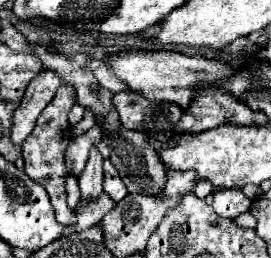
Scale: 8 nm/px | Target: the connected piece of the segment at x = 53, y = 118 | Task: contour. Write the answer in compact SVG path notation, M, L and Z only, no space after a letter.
M60 84L60 88L56 90L56 96L52 98L52 102L38 116L36 128L32 130L32 134L28 136L28 140L24 140L24 144L22 144L24 172L28 174L28 178L32 178L34 182L40 182L46 188L46 192L50 196L50 202L54 206L54 212L56 212L56 220L62 226L76 224L76 214L72 210L68 210L66 188L64 188L66 186L64 180L68 176L64 154L66 154L68 142L72 138L70 124L68 124L68 112L70 112L72 106L74 106L74 90L68 84Z

